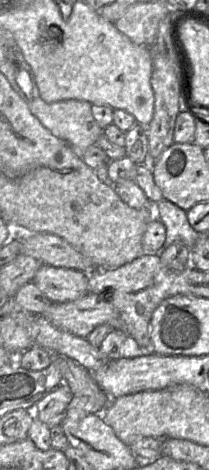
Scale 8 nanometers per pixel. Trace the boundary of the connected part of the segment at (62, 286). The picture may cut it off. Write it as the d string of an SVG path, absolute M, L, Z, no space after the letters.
M46 264L37 271L33 283L52 303L74 301L89 293L87 274Z

